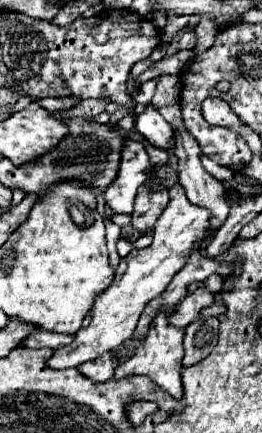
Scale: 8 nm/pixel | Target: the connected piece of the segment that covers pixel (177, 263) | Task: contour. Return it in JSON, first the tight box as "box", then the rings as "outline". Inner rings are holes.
{"box":[46,184,214,370],"outline":[[[174,184],[168,190],[168,194],[170,194],[170,202],[162,212],[162,216],[158,218],[158,226],[152,232],[152,238],[154,238],[152,244],[142,250],[134,248],[128,256],[120,260],[112,284],[100,294],[96,294],[94,298],[94,304],[90,310],[90,324],[86,328],[80,328],[68,346],[54,350],[54,354],[46,360],[50,368],[54,370],[74,368],[82,362],[98,358],[100,354],[112,352],[120,348],[126,340],[130,340],[144,306],[160,292],[166,290],[172,276],[186,264],[190,250],[194,246],[200,246],[200,242],[206,236],[214,234],[214,232],[208,232],[210,214],[204,208],[190,204],[180,184]]]}

